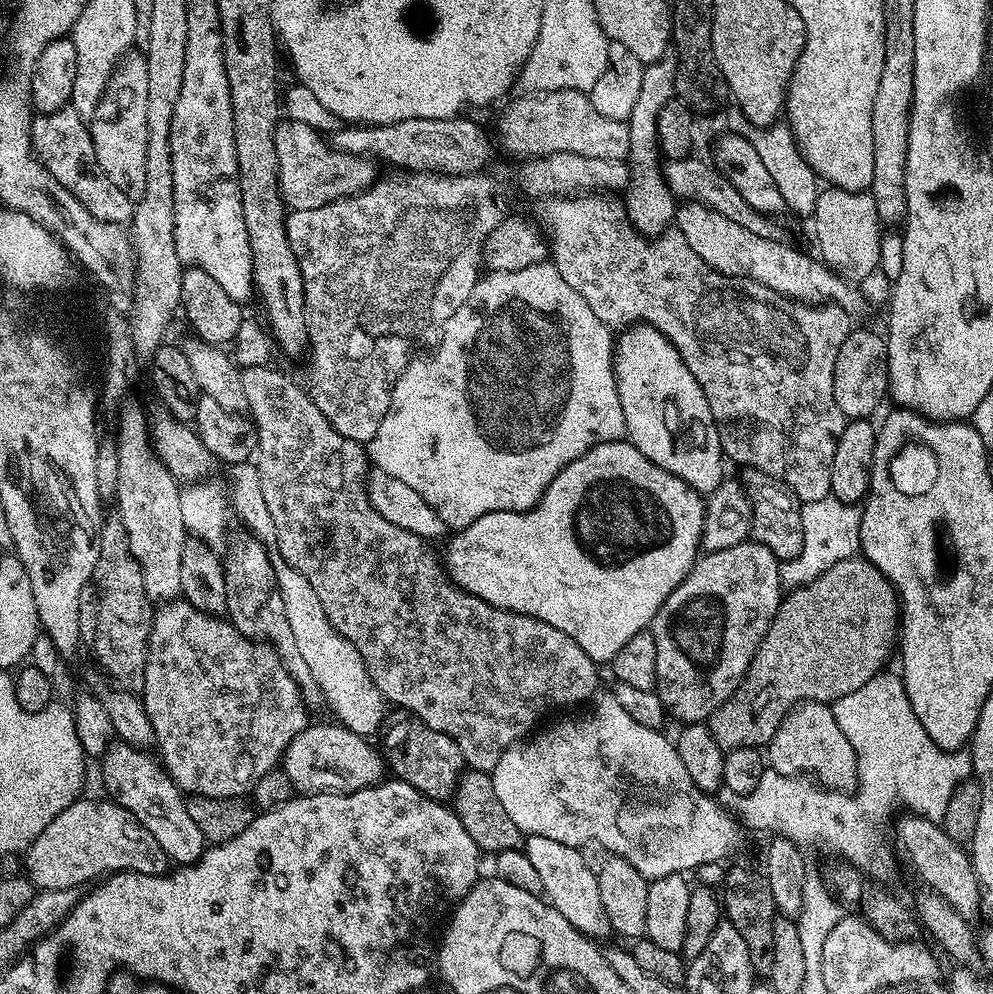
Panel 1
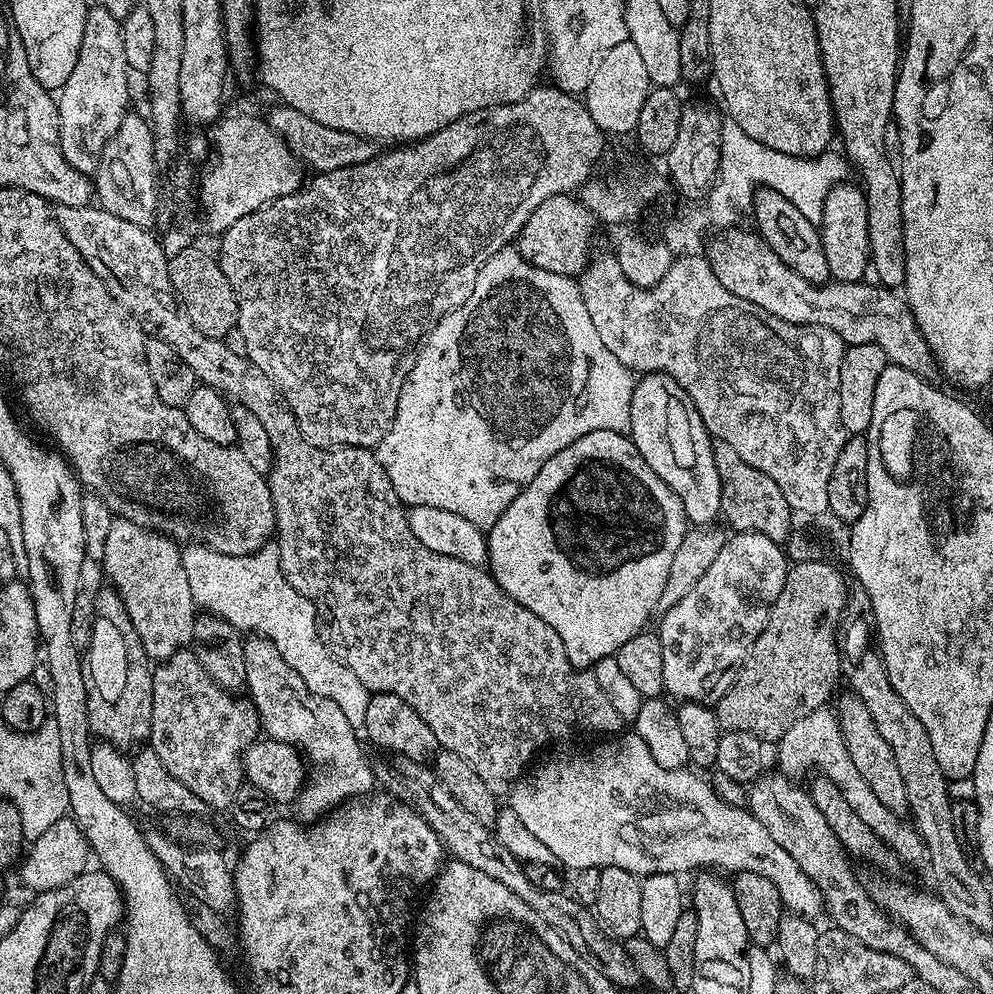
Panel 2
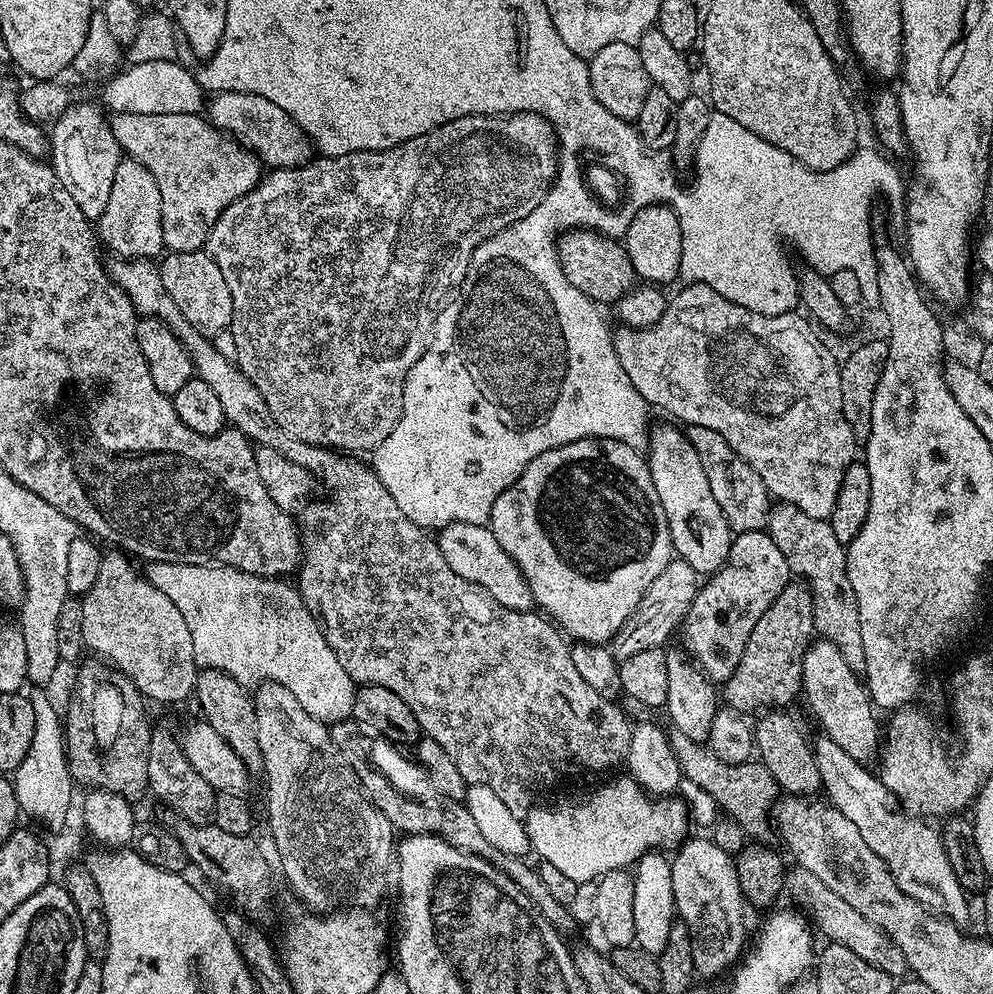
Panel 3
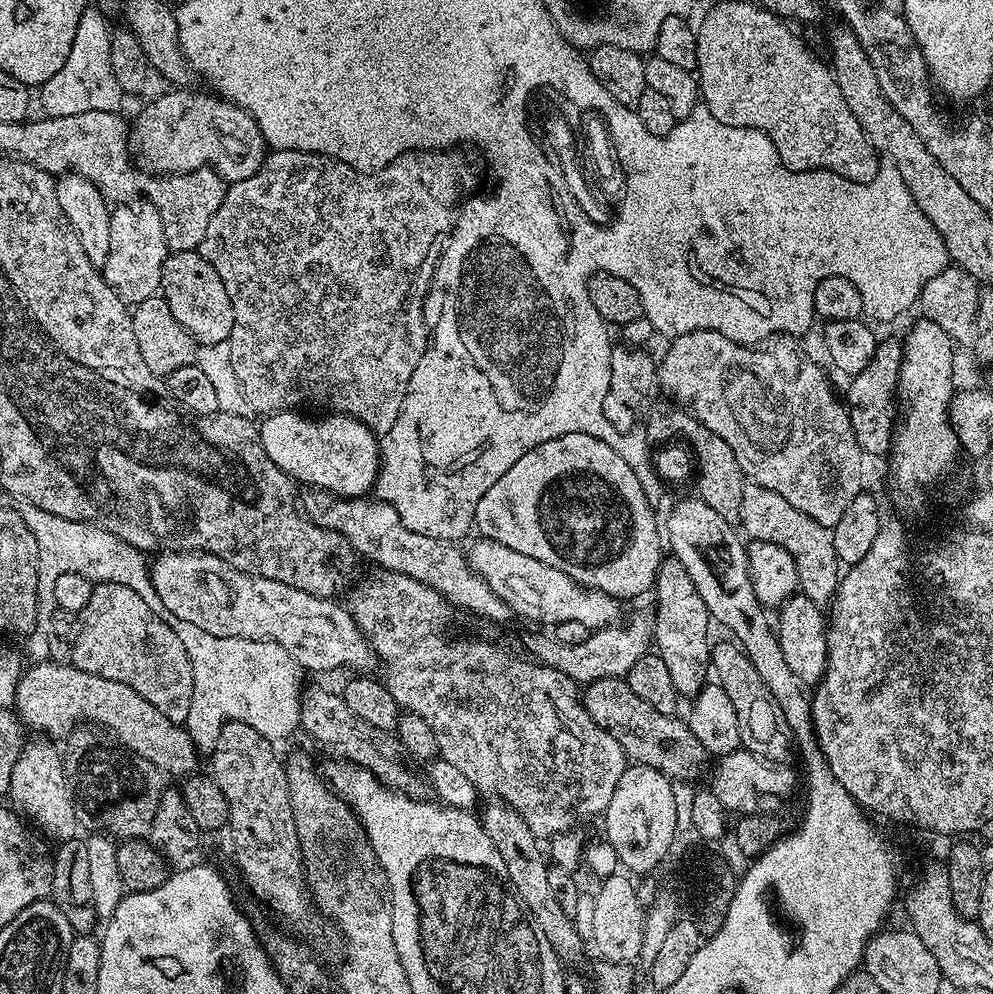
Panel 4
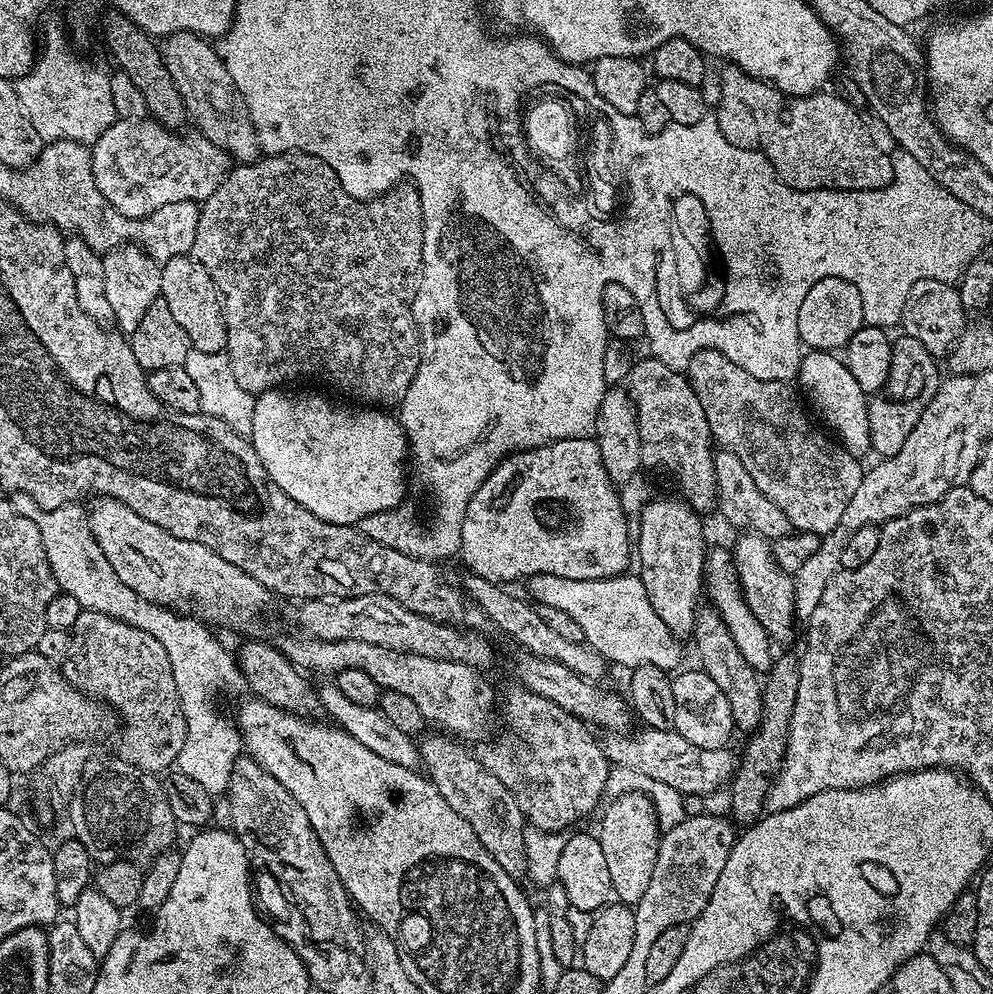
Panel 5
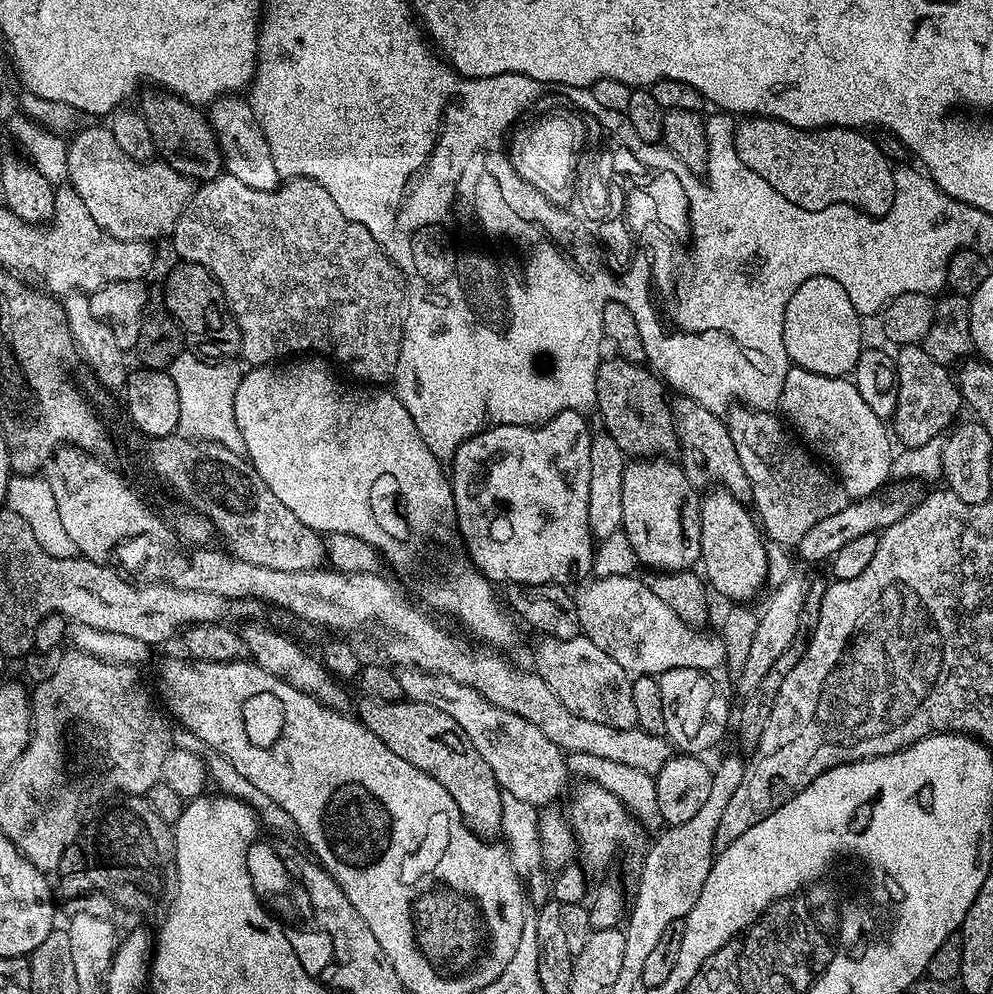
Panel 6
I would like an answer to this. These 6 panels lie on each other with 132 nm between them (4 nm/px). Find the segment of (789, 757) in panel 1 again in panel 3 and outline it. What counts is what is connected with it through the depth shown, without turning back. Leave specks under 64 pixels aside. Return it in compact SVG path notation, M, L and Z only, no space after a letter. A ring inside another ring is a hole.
M820 738L820 741L815 741L814 751L823 795L830 801L831 807L842 810L842 814L846 814L846 818L858 826L862 838L866 838L866 846L870 846L870 850L874 850L874 854L886 862L894 882L898 882L898 890L937 916L943 916L957 926L964 926L968 920L970 896L958 878L954 878L950 858L946 858L943 835L928 825L931 823L910 816L897 807L893 797L885 793L879 775L875 771L867 772L869 769L850 758L850 754L846 754L838 742Z

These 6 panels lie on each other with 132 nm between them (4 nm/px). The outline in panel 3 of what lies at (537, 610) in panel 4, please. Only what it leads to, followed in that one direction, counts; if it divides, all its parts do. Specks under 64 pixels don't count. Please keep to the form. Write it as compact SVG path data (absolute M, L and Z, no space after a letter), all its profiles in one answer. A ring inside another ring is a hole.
M457 522L439 529L438 543L441 554L450 565L450 570L454 570L454 574L466 578L466 582L482 586L482 590L486 590L486 594L502 602L504 608L519 612L533 611L534 601L530 594L530 586L516 563L510 558L510 554L506 554L506 550L498 546L498 538L494 538L491 527Z

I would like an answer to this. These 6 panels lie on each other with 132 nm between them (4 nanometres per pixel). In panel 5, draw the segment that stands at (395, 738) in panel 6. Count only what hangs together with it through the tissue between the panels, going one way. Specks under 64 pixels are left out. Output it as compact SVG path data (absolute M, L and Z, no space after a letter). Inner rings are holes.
M448 734L440 735L444 736L425 735L425 740L419 741L423 771L438 790L438 794L446 798L450 810L466 818L470 830L478 834L478 842L486 846L490 858L494 858L494 862L498 862L498 866L502 866L506 874L523 877L528 870L524 841L526 821L518 802L514 802L514 794L510 794L510 790L506 790L506 786L498 782L496 775L481 757L479 760L478 757L472 756L470 749L463 748L459 739Z

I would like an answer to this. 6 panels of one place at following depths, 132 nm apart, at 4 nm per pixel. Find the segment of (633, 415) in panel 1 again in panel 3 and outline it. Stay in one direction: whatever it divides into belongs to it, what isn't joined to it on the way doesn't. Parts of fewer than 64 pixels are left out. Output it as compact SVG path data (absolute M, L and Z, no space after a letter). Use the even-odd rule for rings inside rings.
M667 423L651 429L647 446L646 459L654 490L658 490L658 498L666 514L673 553L694 566L696 572L711 574L726 562L734 533L726 518L722 518L722 509L718 507L714 494L710 494L706 470L702 470L702 462L698 462L698 454L692 449L692 443L675 423Z

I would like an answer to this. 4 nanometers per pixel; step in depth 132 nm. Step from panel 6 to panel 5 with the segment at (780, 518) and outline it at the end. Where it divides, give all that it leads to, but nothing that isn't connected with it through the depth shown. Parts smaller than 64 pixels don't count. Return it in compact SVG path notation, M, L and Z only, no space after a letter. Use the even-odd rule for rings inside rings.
M713 348L695 352L688 363L686 375L694 394L698 394L698 402L702 402L702 410L706 410L706 422L712 431L713 441L723 451L738 454L738 462L746 466L746 474L754 478L754 486L758 486L758 490L762 490L762 494L766 494L766 498L770 498L770 502L774 502L774 506L778 506L778 510L790 518L793 529L796 532L812 532L819 537L834 530L854 490L858 490L858 482L864 477L865 469L860 468L856 461L859 459L844 449L843 444L808 421L809 413L797 389L783 380L754 378L754 374L730 362L726 354Z

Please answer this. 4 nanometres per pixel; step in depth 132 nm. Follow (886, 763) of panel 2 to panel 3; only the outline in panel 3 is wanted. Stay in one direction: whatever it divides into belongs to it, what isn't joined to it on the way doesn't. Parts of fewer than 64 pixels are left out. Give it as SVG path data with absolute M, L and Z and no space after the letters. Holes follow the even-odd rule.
M823 638L813 639L802 658L802 676L802 696L808 699L808 708L816 715L824 731L821 733L827 739L838 742L838 746L842 746L842 750L846 750L846 754L859 764L867 765L872 759L875 761L882 748L882 724L876 721L877 713L865 681L850 670L850 666L846 666L846 658L842 658L838 646Z

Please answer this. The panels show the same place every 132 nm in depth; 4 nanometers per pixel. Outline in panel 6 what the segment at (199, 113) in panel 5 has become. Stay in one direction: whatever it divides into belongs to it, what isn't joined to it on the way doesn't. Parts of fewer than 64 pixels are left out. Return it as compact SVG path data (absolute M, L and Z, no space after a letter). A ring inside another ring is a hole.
M228 94L214 103L207 105L208 124L214 130L220 147L220 157L224 160L223 171L229 176L238 178L238 182L250 186L250 190L273 192L279 188L282 178L274 170L274 158L270 154L270 145L266 143L266 134L254 118L254 110L247 99L236 94Z

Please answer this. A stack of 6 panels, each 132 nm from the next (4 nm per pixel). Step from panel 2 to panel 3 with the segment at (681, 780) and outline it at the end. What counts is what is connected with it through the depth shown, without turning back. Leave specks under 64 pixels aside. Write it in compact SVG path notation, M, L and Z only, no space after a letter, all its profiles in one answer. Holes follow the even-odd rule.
M622 774L617 780L608 780L601 788L596 788L585 800L577 802L573 808L533 807L526 817L528 843L540 860L552 863L562 870L565 881L583 882L599 880L607 872L616 868L627 869L635 865L650 850L675 850L685 843L684 836L690 829L688 807L680 798L657 798L649 795L628 774ZM799 866L793 867L793 869L793 872L791 869L786 876L787 895L792 895L806 911L812 912L812 920L816 923L817 930L822 935L828 936L824 938L833 944L841 944L854 950L854 954L858 954L858 958L870 962L870 966L882 970L887 976L900 978L909 971L902 950L898 950L898 946L894 946L894 942L889 936L878 926L874 926L874 922L870 922L870 918L862 918L862 914L858 914L858 910L854 910L854 906L850 906L844 899L838 898L838 894L834 894L834 890L830 890L830 886L826 886L826 882L822 882L822 878L814 878L814 874L810 874L810 870Z

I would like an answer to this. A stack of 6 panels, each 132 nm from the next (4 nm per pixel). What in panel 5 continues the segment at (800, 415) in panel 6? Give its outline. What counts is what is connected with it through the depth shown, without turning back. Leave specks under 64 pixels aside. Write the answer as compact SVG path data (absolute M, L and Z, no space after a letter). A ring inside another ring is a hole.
M805 351L800 357L798 388L810 408L812 403L811 411L820 415L819 423L844 445L844 449L853 454L867 453L871 449L869 397L835 351Z

